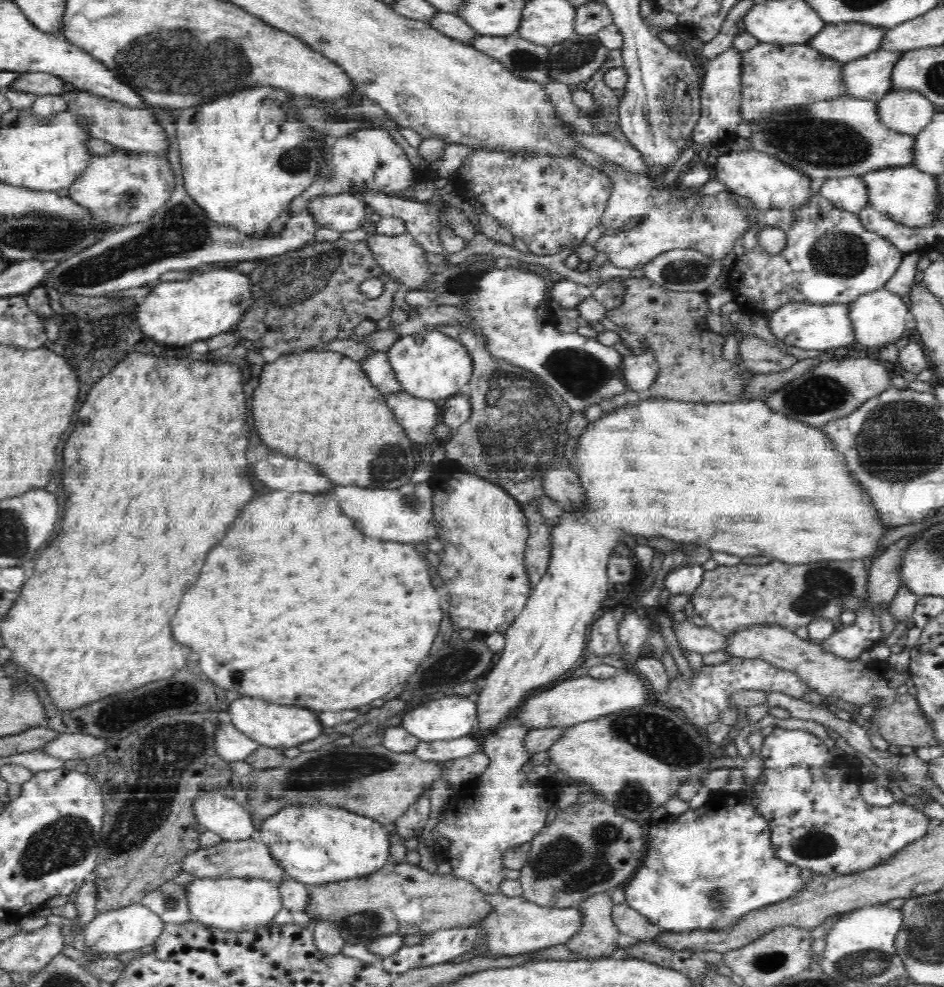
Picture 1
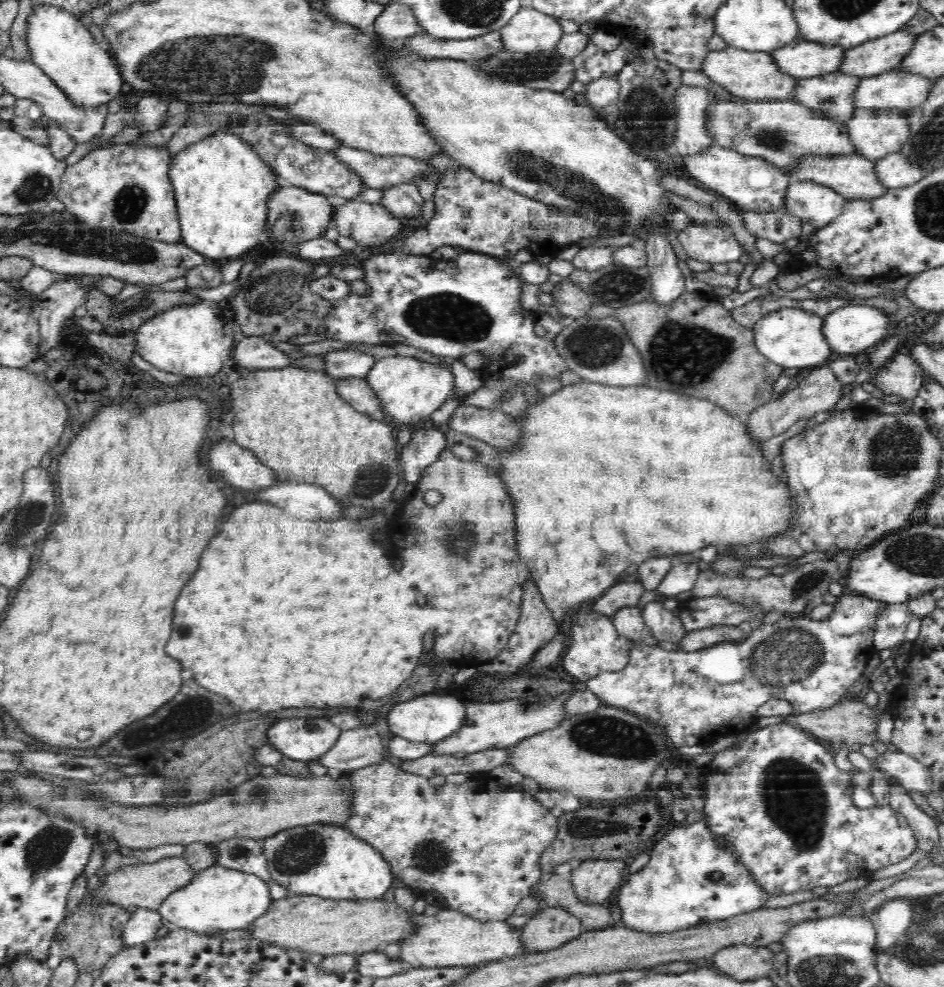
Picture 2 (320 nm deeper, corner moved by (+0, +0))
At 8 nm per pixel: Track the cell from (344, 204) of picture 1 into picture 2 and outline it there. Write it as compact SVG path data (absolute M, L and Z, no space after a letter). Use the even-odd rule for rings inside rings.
M282 186L269 202L267 229L273 239L273 246L279 252L295 255L296 244L324 236L328 224L337 217L337 208L346 204L346 201L342 197L328 197L296 186Z

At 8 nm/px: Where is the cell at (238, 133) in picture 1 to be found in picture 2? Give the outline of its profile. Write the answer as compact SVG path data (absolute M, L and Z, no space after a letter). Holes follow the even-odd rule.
M234 127L216 128L216 130L214 130L214 132L210 132L206 138L202 138L202 140L198 140L198 142L192 142L192 144L188 144L186 148L182 148L180 152L176 152L173 156L169 173L175 188L175 194L177 195L179 222L181 225L180 241L184 242L195 251L202 253L209 259L209 261L221 260L228 262L231 258L245 257L248 253L250 253L253 247L260 242L260 234L267 230L270 199L278 189L281 189L282 186L285 185L282 182L281 175L277 173L276 167L274 167L268 159L262 158L260 151L257 150L257 147L254 146L252 142L249 142L248 139L243 139L241 137L241 131L234 129Z

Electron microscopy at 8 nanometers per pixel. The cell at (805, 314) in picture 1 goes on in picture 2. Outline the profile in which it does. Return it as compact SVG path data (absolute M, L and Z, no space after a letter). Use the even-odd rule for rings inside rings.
M786 306L769 312L754 326L755 342L758 350L772 362L792 372L792 368L816 367L827 364L837 355L833 346L825 337L825 317L802 307Z

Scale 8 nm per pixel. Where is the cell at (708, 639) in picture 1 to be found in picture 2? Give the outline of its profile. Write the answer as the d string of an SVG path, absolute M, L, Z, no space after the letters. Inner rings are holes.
M662 599L649 602L643 608L645 624L658 642L680 644L688 636L689 630L683 625L676 611L667 610Z

